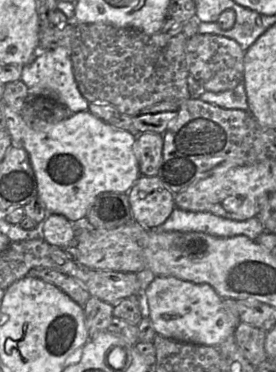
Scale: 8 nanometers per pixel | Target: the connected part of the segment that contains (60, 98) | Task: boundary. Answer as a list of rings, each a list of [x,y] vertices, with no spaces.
[[[57,47],[36,56],[31,63],[23,65],[21,81],[28,88],[45,87],[52,90],[56,94],[56,100],[67,107],[68,116],[79,111],[88,110],[90,102],[84,98],[78,88],[73,72],[71,49],[69,48]]]

